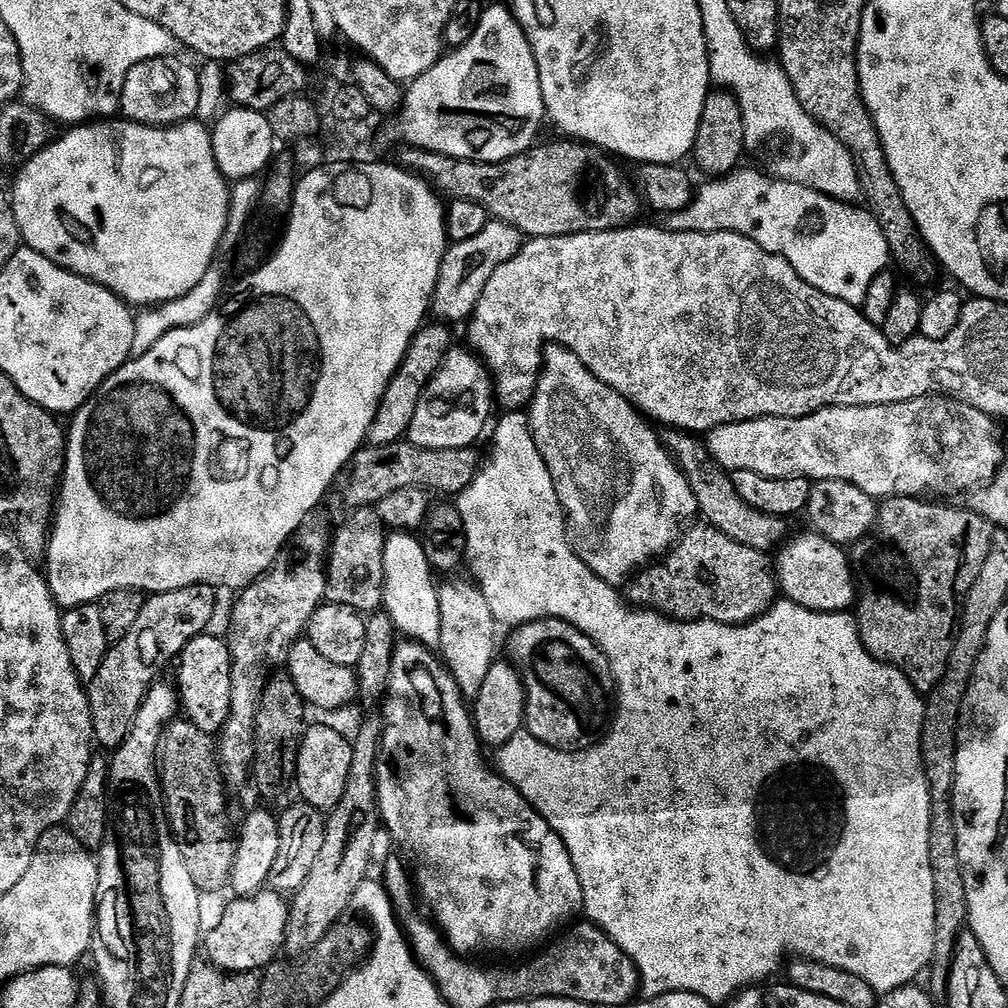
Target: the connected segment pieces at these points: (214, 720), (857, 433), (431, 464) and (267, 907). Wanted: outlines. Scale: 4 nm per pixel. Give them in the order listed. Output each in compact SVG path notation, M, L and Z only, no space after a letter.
M213 634L196 636L180 651L174 687L178 693L178 704L183 715L200 732L219 733L228 720L230 708L230 686L232 685L232 659L228 645Z
M923 396L917 400L907 400L901 404L879 404L878 406L862 406L861 408L823 408L809 416L802 418L778 418L777 416L763 416L761 420L747 420L746 422L734 422L723 424L707 433L706 443L712 459L723 466L725 472L731 474L738 470L754 470L754 474L762 474L766 478L788 479L789 476L807 476L809 480L845 480L858 490L873 498L891 498L893 496L923 497L924 491L928 492L961 492L967 494L973 488L981 487L995 480L997 472L1000 471L1004 460L1004 444L996 433L997 421L971 408L969 404L963 404L960 400L953 400L951 396Z
M402 439L397 444L373 444L361 447L352 457L347 469L348 485L344 488L344 500L349 509L375 506L388 494L407 488L425 489L429 493L441 492L441 497L455 498L466 486L470 486L478 471L475 447L454 450L430 450Z
M261 890L252 896L236 898L233 901L233 904L225 906L220 921L209 932L207 929L203 937L203 951L208 951L207 963L221 972L259 973L273 963L281 951L289 901L281 893L271 890Z

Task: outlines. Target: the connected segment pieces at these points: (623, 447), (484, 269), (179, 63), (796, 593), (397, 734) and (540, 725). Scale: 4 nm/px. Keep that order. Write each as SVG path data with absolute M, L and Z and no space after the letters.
M550 344L543 349L540 377L536 379L536 395L532 397L526 408L528 425L532 427L532 437L550 470L550 478L554 478L554 486L558 490L560 505L564 511L564 523L568 529L568 541L572 543L572 549L578 554L578 558L598 578L602 578L608 584L620 586L625 583L637 570L653 563L657 558L663 557L675 545L682 535L680 524L687 525L691 516L697 515L694 502L694 490L686 482L682 470L676 465L675 458L664 447L664 441L658 435L657 429L627 400L622 394L618 394L606 382L594 378L590 370L568 348L561 344Z
M489 219L486 230L466 242L452 244L445 252L440 267L436 289L432 295L431 315L437 321L447 322L452 326L456 326L459 320L467 321L478 306L478 298L482 298L482 290L486 290L486 282L490 282L490 274L494 274L498 266L517 256L525 243L524 233L517 228L501 220Z
M175 55L159 56L138 62L126 74L120 95L119 115L133 124L149 124L152 128L166 128L193 119L200 108L200 76L184 60Z
M807 531L801 536L793 535L775 553L774 575L783 599L793 600L811 612L848 612L858 596L849 553L819 532Z
M402 642L404 644L397 643L392 650L392 661L390 662L390 670L388 674L388 688L386 695L383 697L382 705L384 704L384 720L382 719L382 727L380 730L380 747L376 753L376 807L379 811L380 818L382 821L383 831L389 832L392 835L392 840L394 843L400 847L399 855L403 857L405 861L410 865L411 871L414 873L414 888L420 896L424 899L424 904L429 908L432 913L430 913L431 919L434 921L435 927L439 928L448 947L452 949L453 953L456 954L468 954L464 952L528 952L531 953L539 940L547 941L549 937L553 935L552 931L555 930L559 924L567 925L575 912L579 913L581 911L584 899L582 898L582 882L578 882L578 874L574 870L574 862L570 858L570 854L566 850L566 846L562 842L562 838L554 831L553 828L547 824L545 820L540 817L536 811L530 807L526 802L526 798L522 798L522 794L513 786L513 784L508 783L503 776L497 774L491 767L490 769L484 765L484 756L480 751L482 751L482 745L480 742L480 737L476 734L476 725L474 723L473 713L470 711L466 705L465 697L461 696L458 686L454 682L451 672L448 671L447 667L433 653L429 652L423 645L415 642Z
M551 618L521 624L511 635L508 640L507 659L524 682L526 731L538 738L538 742L551 748L559 748L561 752L589 747L609 727L610 717L614 712L614 681L600 647L572 624Z

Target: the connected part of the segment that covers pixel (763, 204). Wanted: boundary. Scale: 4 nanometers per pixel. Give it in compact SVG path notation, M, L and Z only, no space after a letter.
M737 167L735 172L713 179L704 189L697 191L691 202L682 210L667 217L666 227L670 232L737 232L748 236L762 250L784 256L794 270L810 286L822 290L847 304L863 305L866 290L879 272L889 267L890 257L882 226L864 206L835 200L821 192L798 186L794 182L778 180L771 174L763 176L752 168Z

